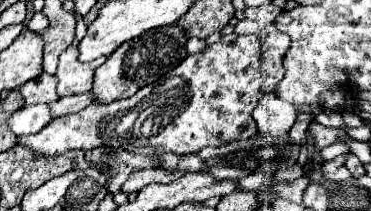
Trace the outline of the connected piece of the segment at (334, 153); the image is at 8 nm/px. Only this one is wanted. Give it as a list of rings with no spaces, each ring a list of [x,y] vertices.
[[[337,141],[336,143],[326,146],[320,150],[321,157],[325,160],[331,160],[343,153],[348,153],[349,147],[344,141]]]

